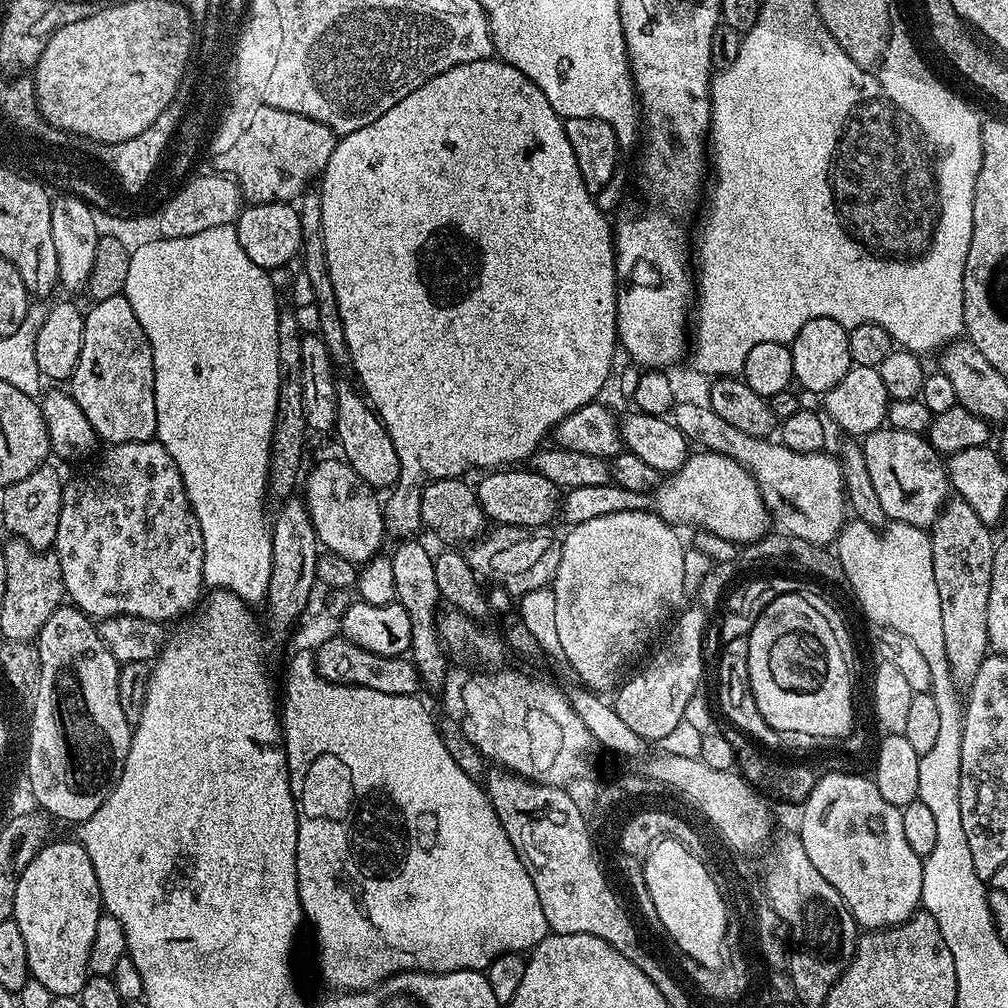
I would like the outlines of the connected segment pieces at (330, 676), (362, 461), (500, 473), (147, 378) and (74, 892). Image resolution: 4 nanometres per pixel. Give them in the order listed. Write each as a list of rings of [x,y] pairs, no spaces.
[[[342,634],[330,638],[317,646],[316,673],[331,684],[345,684],[378,690],[382,694],[398,694],[399,696],[416,696],[421,691],[420,675],[412,665],[411,659],[404,656],[383,656],[374,654],[374,650],[362,650],[354,642],[350,642]]]
[[[355,383],[336,385],[336,426],[334,437],[340,443],[343,459],[347,461],[358,477],[364,479],[375,490],[391,490],[399,478],[400,452],[394,450],[394,442],[380,420],[376,409],[366,399]]]
[[[512,466],[507,470],[492,470],[480,480],[480,484],[475,485],[476,497],[482,506],[485,517],[493,525],[499,526],[502,524],[509,524],[510,526],[522,526],[523,528],[543,528],[551,525],[552,519],[557,519],[558,513],[562,508],[562,492],[556,487],[554,482],[550,482],[550,478],[542,478],[542,474],[531,470],[525,470],[523,467]]]
[[[121,294],[114,298],[97,300],[84,317],[84,341],[78,366],[70,377],[70,393],[82,408],[97,437],[105,445],[142,442],[156,435],[156,407],[154,406],[154,358],[152,347],[134,314],[134,306]]]
[[[75,839],[49,842],[40,849],[40,853],[31,860],[22,870],[22,874],[16,877],[16,889],[12,899],[12,919],[16,921],[18,930],[22,930],[22,939],[26,942],[26,958],[28,959],[28,971],[31,979],[42,982],[46,990],[50,990],[53,996],[79,996],[82,986],[89,978],[88,963],[90,962],[90,946],[94,942],[94,930],[98,927],[98,918],[102,915],[102,905],[100,903],[100,891],[98,890],[98,878],[94,874],[94,862],[90,862],[90,854]]]

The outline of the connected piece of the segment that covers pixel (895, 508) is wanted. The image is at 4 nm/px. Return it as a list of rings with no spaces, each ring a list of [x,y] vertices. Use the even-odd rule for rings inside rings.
[[[887,426],[863,437],[862,443],[866,470],[870,470],[870,482],[874,482],[885,517],[897,524],[931,529],[950,499],[948,470],[941,453],[935,452],[924,436]]]

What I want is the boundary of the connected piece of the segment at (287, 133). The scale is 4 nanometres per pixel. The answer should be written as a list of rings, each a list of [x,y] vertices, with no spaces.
[[[267,104],[265,108],[256,108],[256,112],[236,112],[236,116],[232,116],[232,120],[228,120],[228,124],[218,124],[215,129],[216,133],[211,133],[210,143],[207,145],[206,152],[212,155],[212,164],[217,173],[232,177],[237,186],[240,188],[241,197],[248,204],[265,204],[266,202],[278,202],[279,200],[285,202],[292,202],[297,199],[309,187],[308,183],[315,181],[317,177],[323,173],[326,162],[330,162],[330,154],[334,154],[336,149],[336,141],[338,139],[337,133],[330,130],[330,126],[320,124],[316,120],[306,118],[297,112],[287,112],[286,110],[278,110],[274,106]]]

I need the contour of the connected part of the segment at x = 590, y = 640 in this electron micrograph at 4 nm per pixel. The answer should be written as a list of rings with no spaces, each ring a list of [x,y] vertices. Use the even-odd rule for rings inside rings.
[[[652,510],[605,514],[602,518],[592,519],[591,522],[571,525],[567,531],[568,533],[563,533],[562,536],[562,562],[558,562],[558,574],[552,579],[550,585],[554,594],[554,619],[556,619],[558,629],[560,651],[563,659],[568,659],[569,666],[580,675],[578,680],[581,685],[597,694],[604,694],[607,688],[613,687],[612,689],[615,689],[621,683],[622,677],[620,675],[627,670],[628,663],[651,642],[652,635],[664,623],[667,625],[673,619],[674,614],[681,611],[682,605],[686,600],[683,590],[683,556],[686,544],[685,541],[684,543],[680,541],[680,536],[676,533],[679,531]]]

